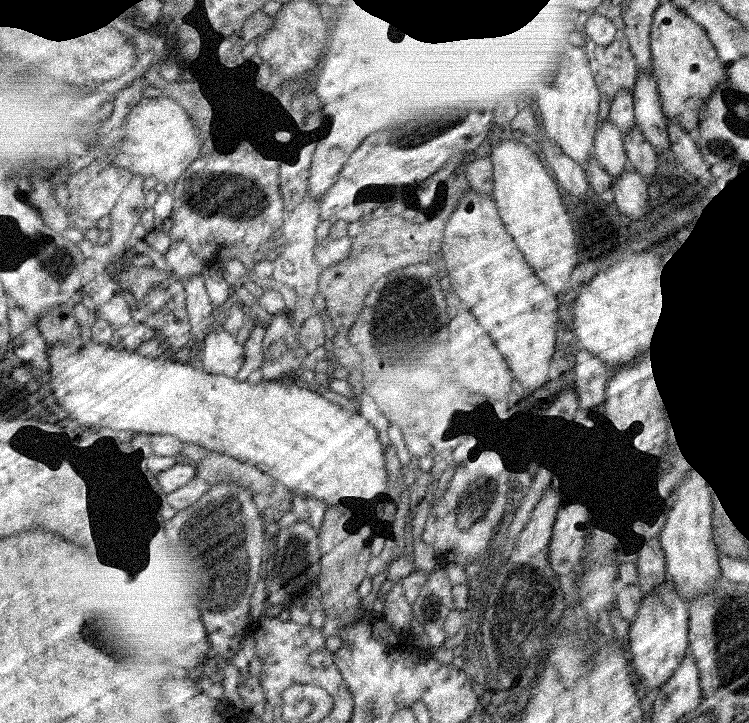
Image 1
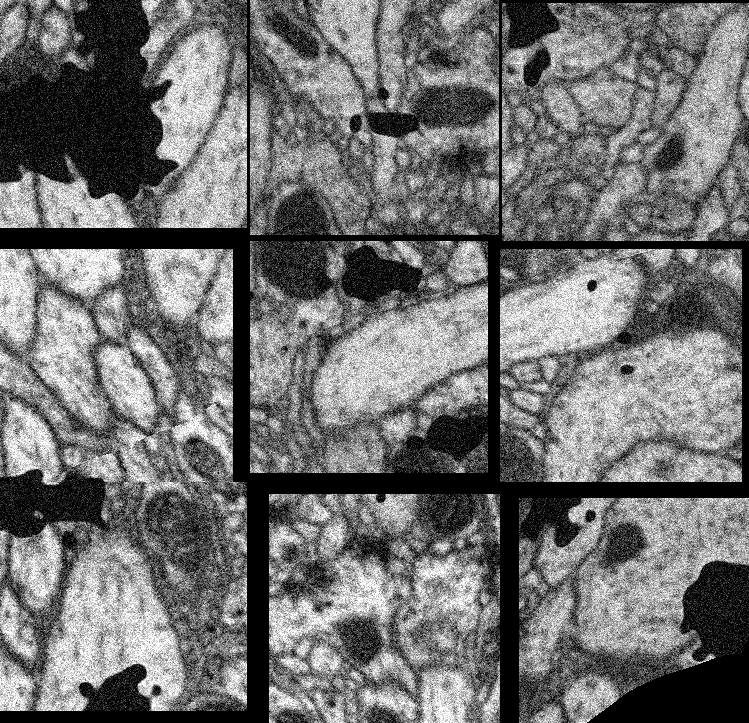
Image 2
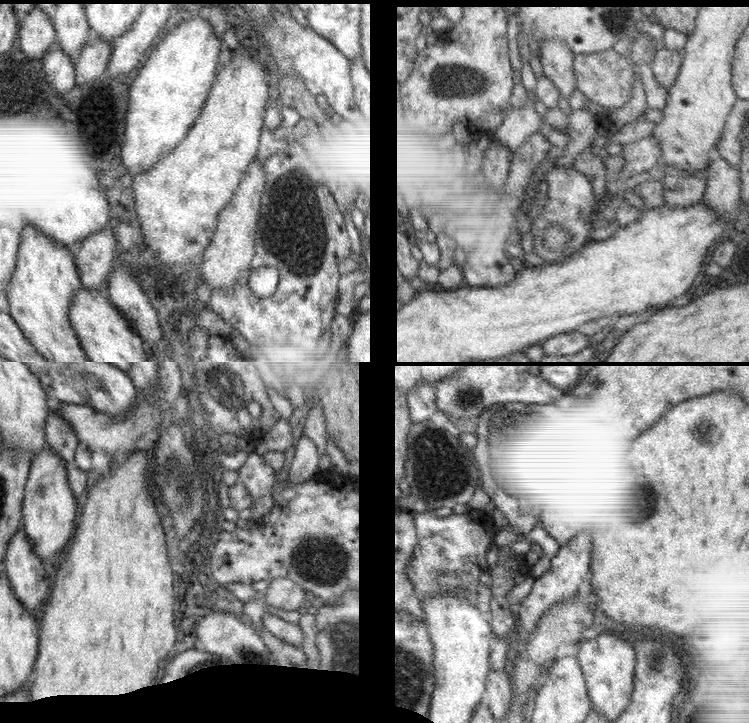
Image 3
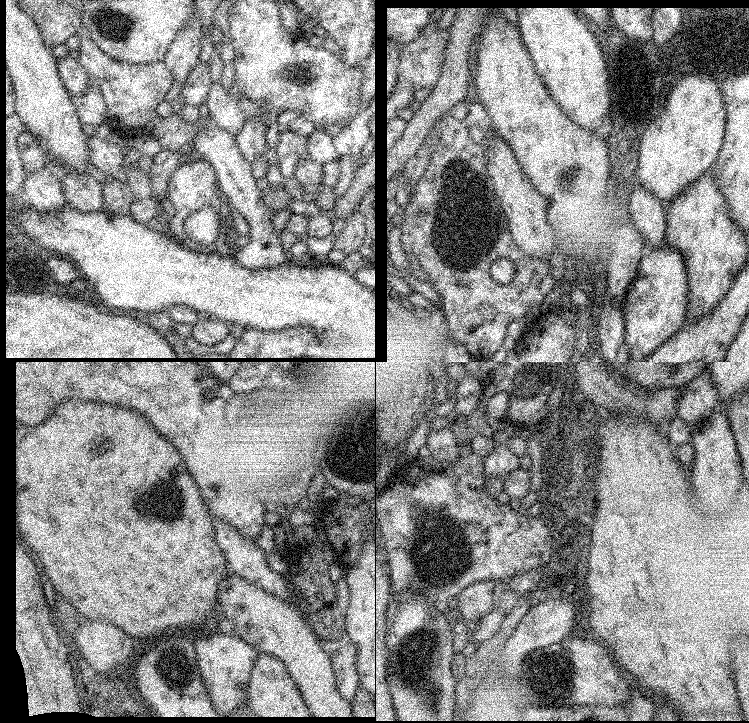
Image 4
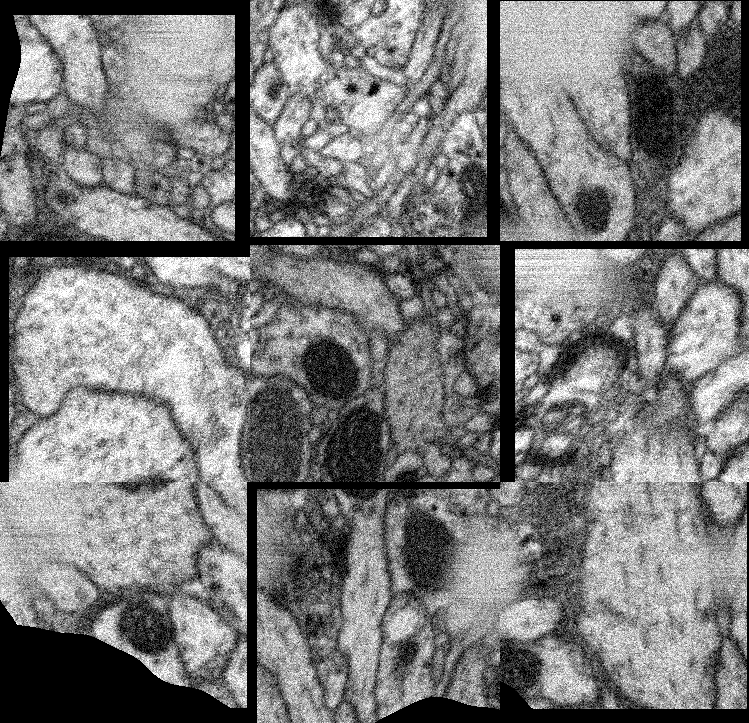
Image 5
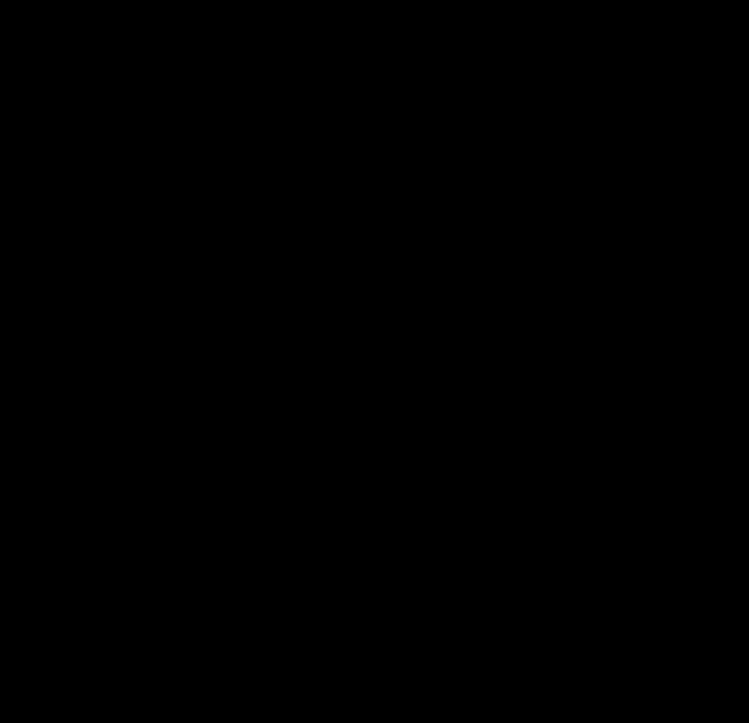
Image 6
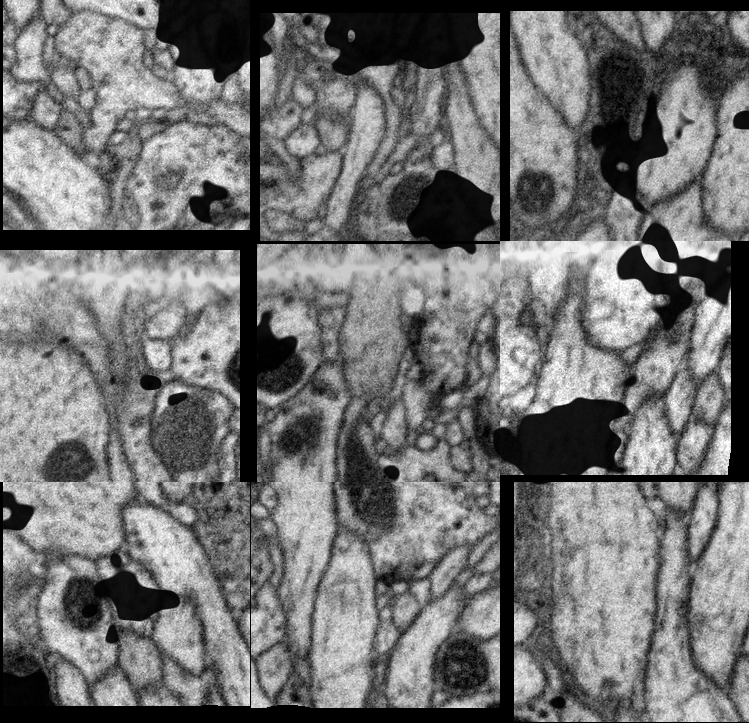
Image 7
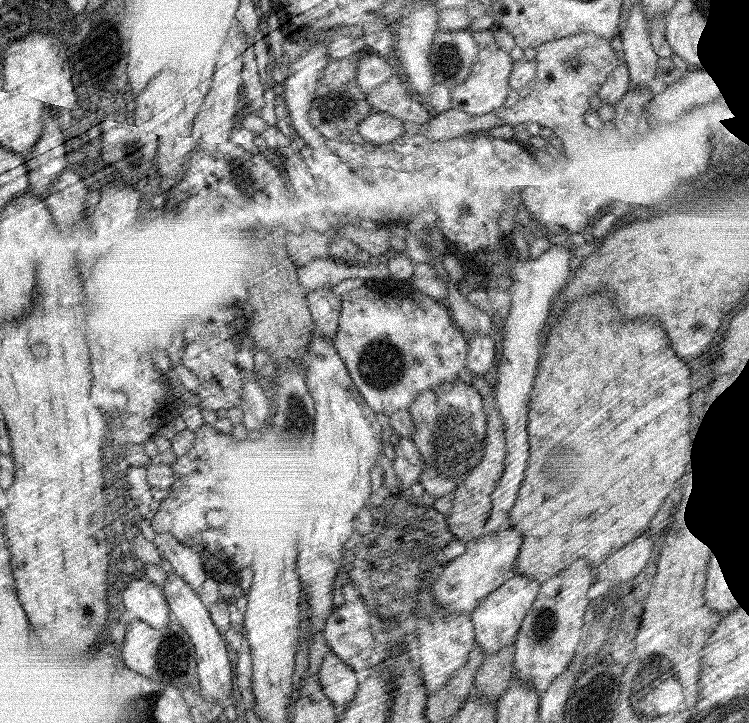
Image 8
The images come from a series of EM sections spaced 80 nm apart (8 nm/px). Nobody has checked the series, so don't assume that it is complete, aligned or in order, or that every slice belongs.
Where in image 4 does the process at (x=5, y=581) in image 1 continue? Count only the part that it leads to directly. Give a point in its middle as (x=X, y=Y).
(x=107, y=501)

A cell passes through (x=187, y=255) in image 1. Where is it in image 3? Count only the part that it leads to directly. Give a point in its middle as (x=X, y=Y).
(x=519, y=124)

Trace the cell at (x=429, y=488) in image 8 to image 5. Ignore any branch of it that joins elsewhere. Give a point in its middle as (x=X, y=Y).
(x=272, y=430)

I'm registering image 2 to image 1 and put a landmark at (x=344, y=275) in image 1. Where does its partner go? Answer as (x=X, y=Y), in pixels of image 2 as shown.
(x=346, y=193)

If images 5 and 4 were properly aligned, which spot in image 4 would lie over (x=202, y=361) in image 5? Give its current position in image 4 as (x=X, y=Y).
(x=172, y=372)

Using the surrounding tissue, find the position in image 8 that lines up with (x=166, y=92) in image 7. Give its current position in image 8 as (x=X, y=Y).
(x=511, y=111)

